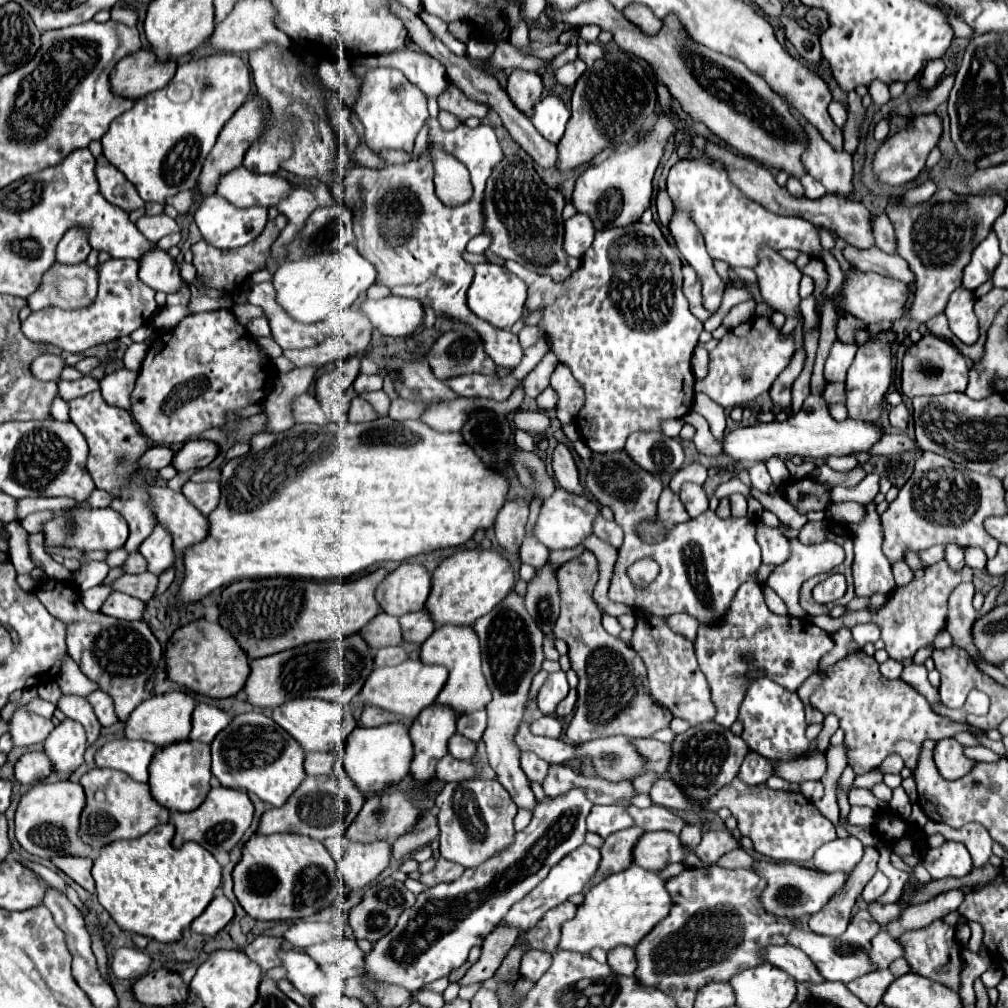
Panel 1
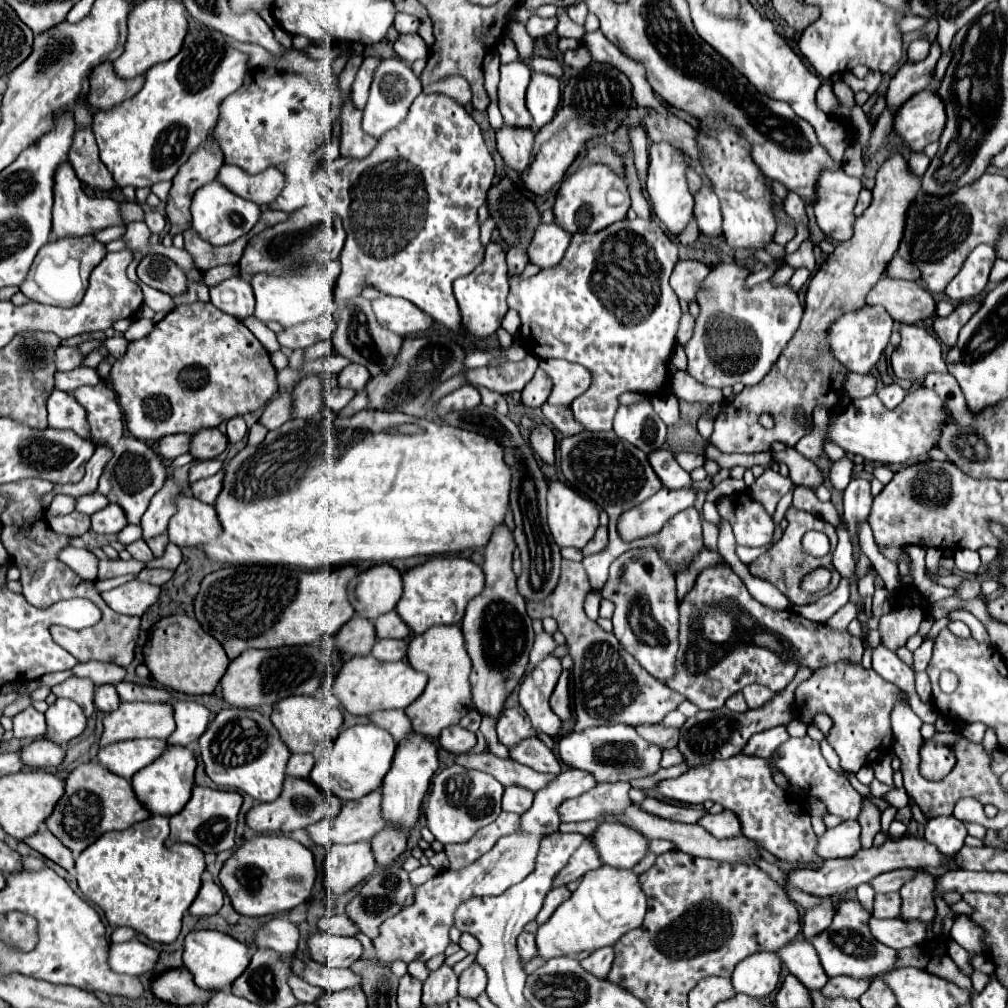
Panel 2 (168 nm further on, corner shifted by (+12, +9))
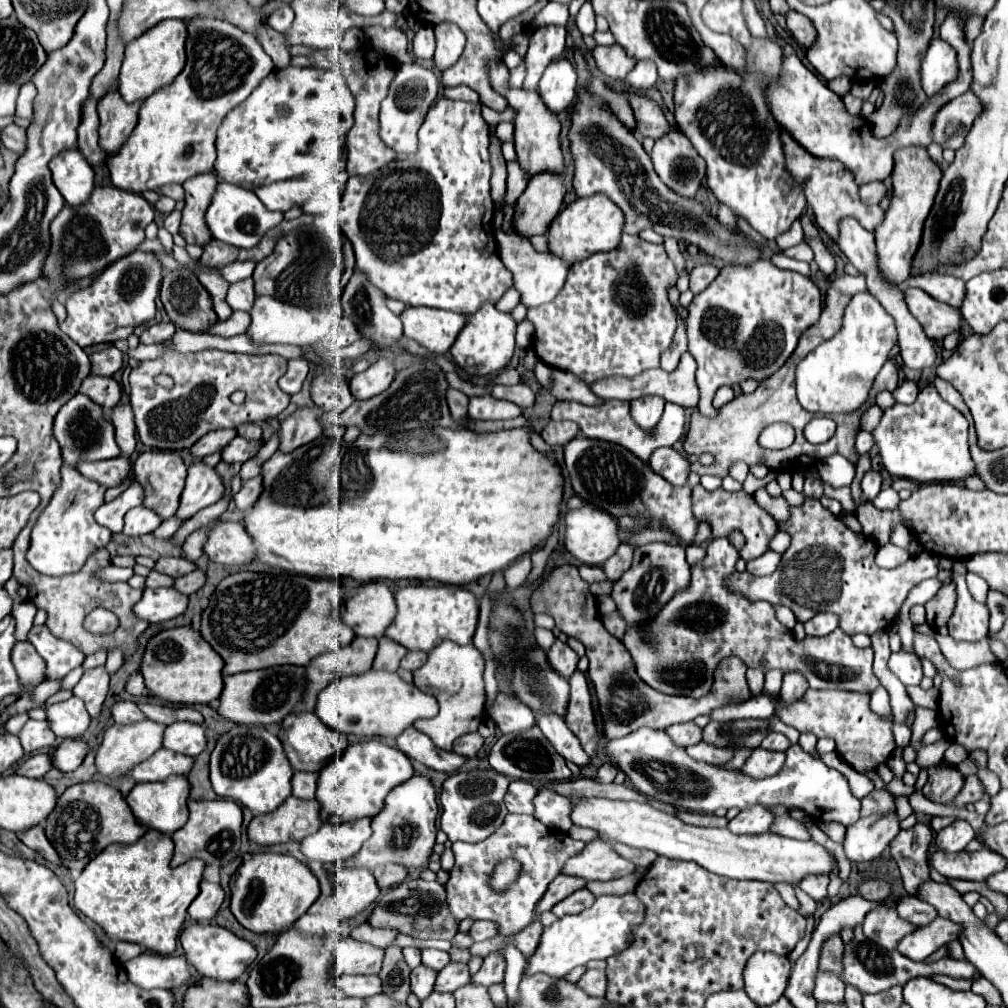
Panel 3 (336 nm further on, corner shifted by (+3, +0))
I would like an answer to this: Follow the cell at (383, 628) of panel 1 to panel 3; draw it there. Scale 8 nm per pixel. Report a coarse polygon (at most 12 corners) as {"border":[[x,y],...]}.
{"border":[[376,638],[324,652],[308,664],[304,710],[338,676],[372,668]]}

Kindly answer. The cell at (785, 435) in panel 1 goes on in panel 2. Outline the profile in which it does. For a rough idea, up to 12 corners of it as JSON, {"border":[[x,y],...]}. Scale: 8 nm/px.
{"border":[[919,385],[851,401],[827,437],[883,465],[923,459],[949,411]]}

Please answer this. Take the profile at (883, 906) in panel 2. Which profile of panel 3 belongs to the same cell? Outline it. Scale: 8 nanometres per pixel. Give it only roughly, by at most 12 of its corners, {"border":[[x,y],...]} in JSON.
{"border":[[902,896],[896,912],[914,926],[938,916],[934,906],[914,896]]}

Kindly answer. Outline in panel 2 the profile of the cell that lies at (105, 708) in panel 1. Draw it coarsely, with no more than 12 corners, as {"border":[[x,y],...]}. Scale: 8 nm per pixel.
{"border":[[115,685],[95,689],[95,705],[99,711],[115,711],[121,699]]}

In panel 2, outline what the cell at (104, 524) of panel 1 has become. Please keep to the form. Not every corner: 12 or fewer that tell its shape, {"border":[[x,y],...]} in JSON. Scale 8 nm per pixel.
{"border":[[115,503],[91,517],[91,529],[105,535],[127,525],[123,509]]}

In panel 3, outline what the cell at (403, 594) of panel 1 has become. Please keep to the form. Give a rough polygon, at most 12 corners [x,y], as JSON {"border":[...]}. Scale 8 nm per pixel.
{"border":[[362,584],[340,606],[356,636],[382,638],[396,618],[394,592]]}

